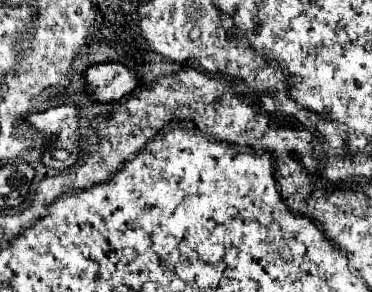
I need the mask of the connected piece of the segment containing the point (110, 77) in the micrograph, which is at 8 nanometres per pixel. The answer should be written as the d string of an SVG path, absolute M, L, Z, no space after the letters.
M119 62L91 66L85 72L85 80L87 80L87 90L99 102L121 100L141 84L139 74Z

